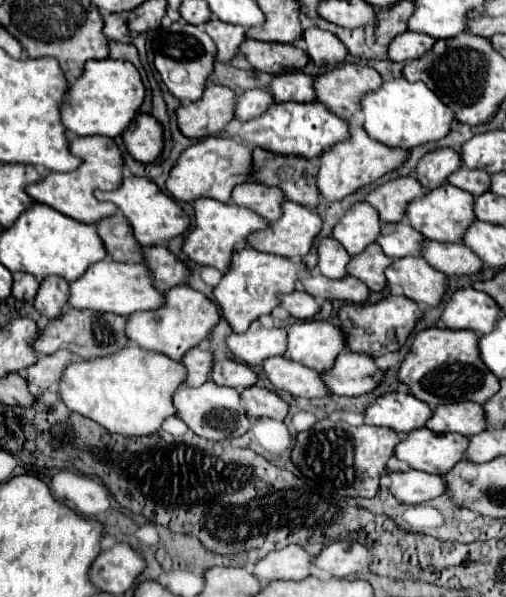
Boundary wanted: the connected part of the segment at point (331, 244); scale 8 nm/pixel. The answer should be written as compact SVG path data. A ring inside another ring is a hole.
M320 238L318 242L318 268L328 278L344 278L346 276L346 264L350 260L350 254L332 238Z

